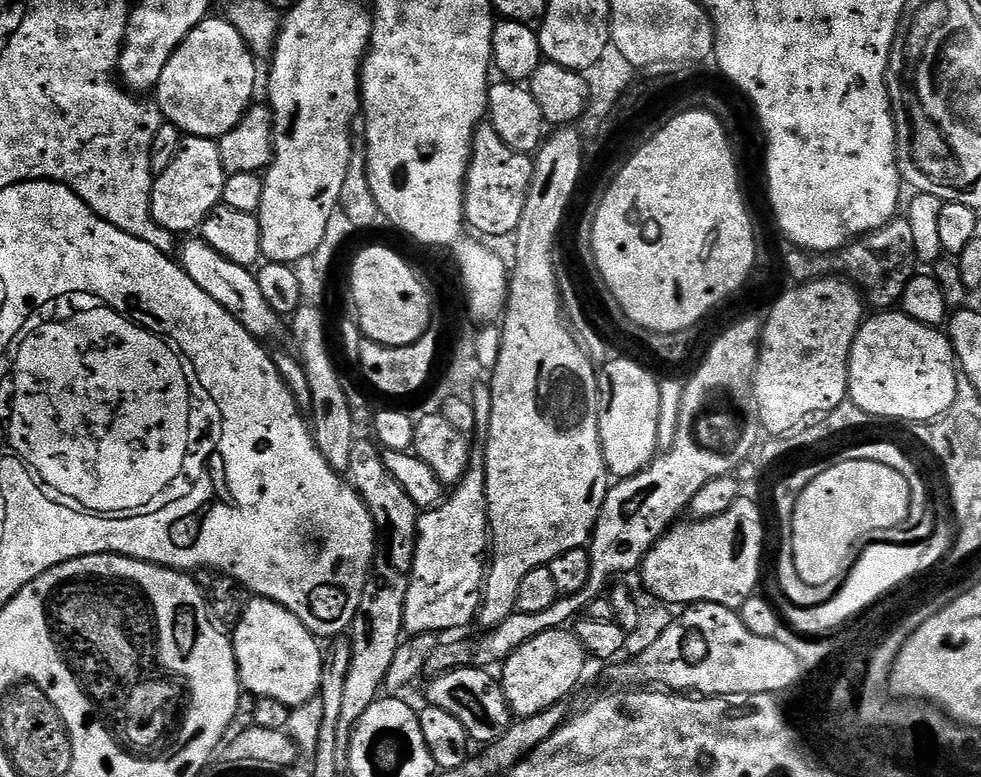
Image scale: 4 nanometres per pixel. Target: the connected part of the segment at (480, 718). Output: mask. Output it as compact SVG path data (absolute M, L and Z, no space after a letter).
M469 666L455 668L431 677L424 696L433 708L446 710L453 718L458 718L462 726L466 726L469 741L480 743L480 746L491 746L506 734L514 717L504 696L504 685L499 679L491 676L489 669L484 666Z

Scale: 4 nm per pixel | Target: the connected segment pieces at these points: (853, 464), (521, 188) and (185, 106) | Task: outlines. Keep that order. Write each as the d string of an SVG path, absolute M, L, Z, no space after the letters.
M841 459L839 463L825 467L818 478L802 490L792 515L791 542L798 578L821 590L831 589L848 579L858 559L863 536L872 536L875 532L886 534L891 528L901 527L912 510L910 486L906 486L906 478L902 478L898 470L869 460Z
M481 123L472 137L472 158L468 162L468 177L464 180L464 218L469 229L472 228L481 237L508 236L515 233L520 224L522 210L528 201L528 191L532 181L534 160L527 152L515 152L501 136L496 133L491 123Z
M205 18L201 24L194 26L194 30L186 34L178 50L174 50L170 62L166 62L166 70L162 70L162 78L158 78L156 83L154 103L164 115L165 121L180 129L184 136L201 136L219 141L220 137L230 134L230 130L234 130L238 122L242 122L242 118L254 103L252 95L256 92L258 60L228 18L212 19Z

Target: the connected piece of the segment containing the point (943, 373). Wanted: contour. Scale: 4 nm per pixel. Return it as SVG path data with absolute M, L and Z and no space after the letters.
M880 310L872 315L869 315L864 323L860 325L852 343L852 353L848 359L848 399L861 407L868 418L881 416L884 420L908 420L907 423L909 425L939 420L946 410L950 410L950 406L956 397L958 361L956 359L956 352L952 348L951 340L948 339L947 335L940 328L931 328L922 322L914 322L914 318L907 316L903 310Z

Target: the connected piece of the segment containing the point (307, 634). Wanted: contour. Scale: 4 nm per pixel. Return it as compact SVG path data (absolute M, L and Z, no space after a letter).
M259 598L249 601L239 613L236 633L230 636L243 691L251 692L257 698L274 698L291 709L313 703L320 690L324 669L325 653L321 641L282 605Z

